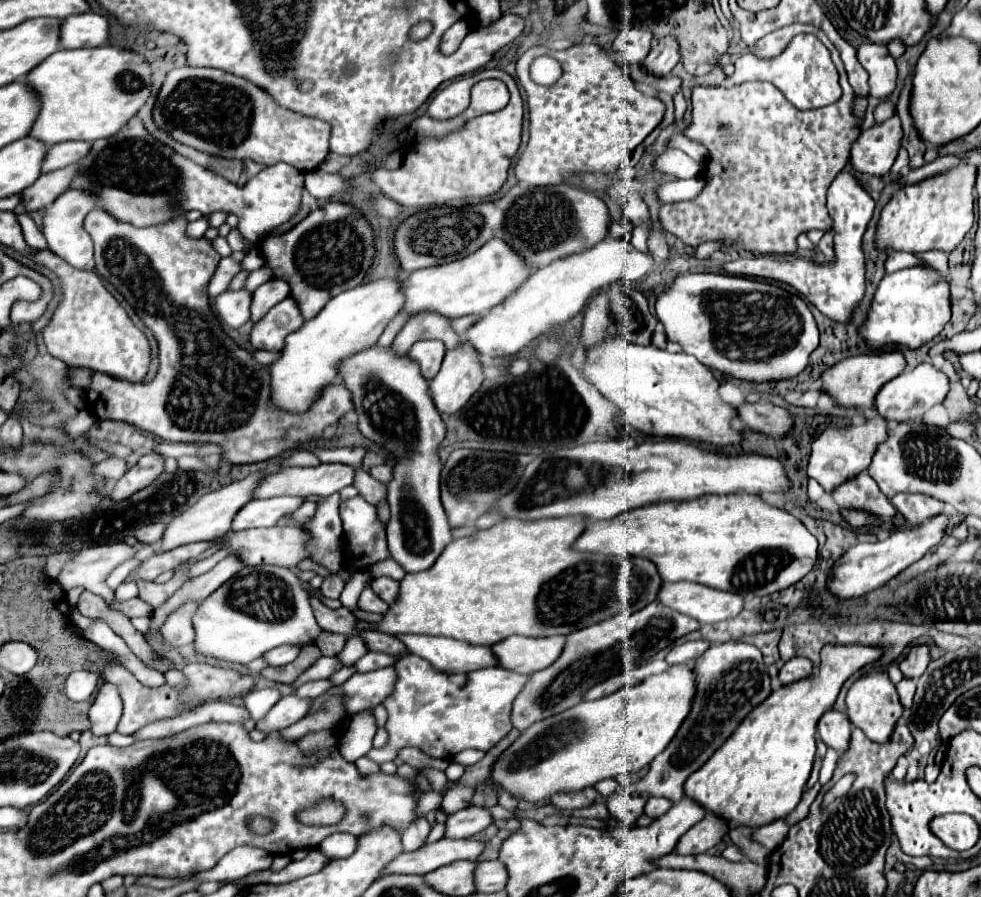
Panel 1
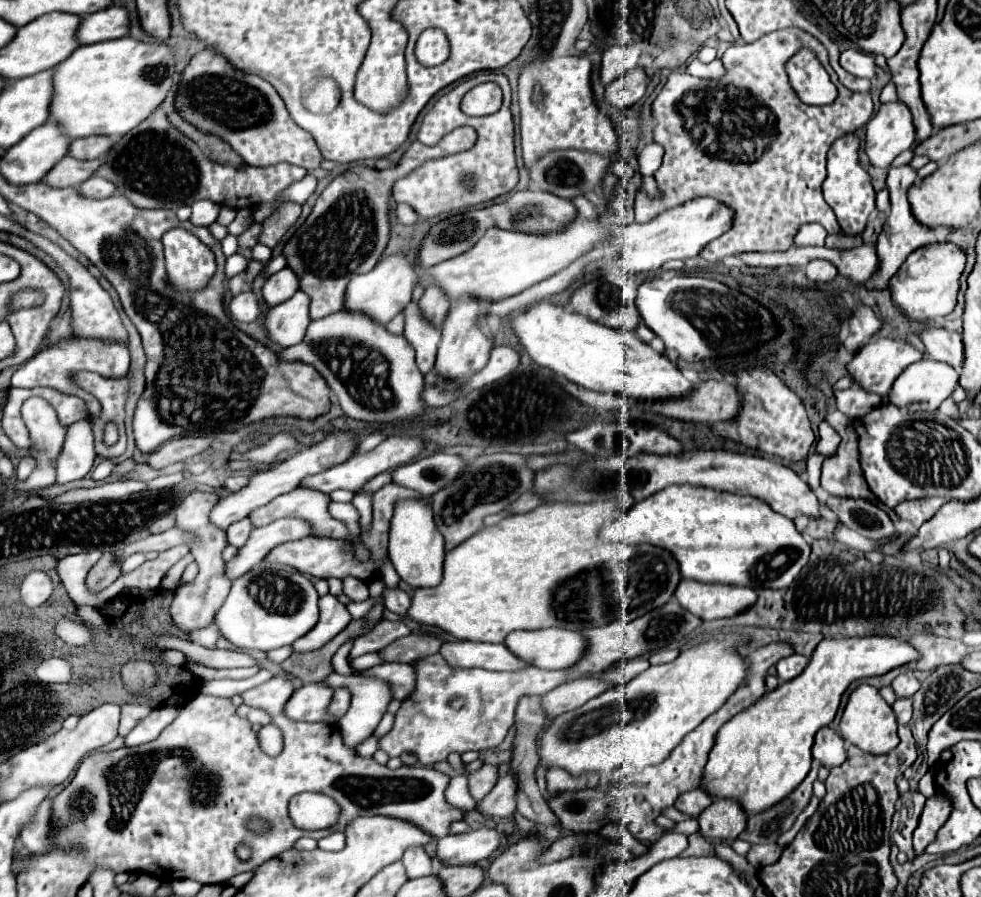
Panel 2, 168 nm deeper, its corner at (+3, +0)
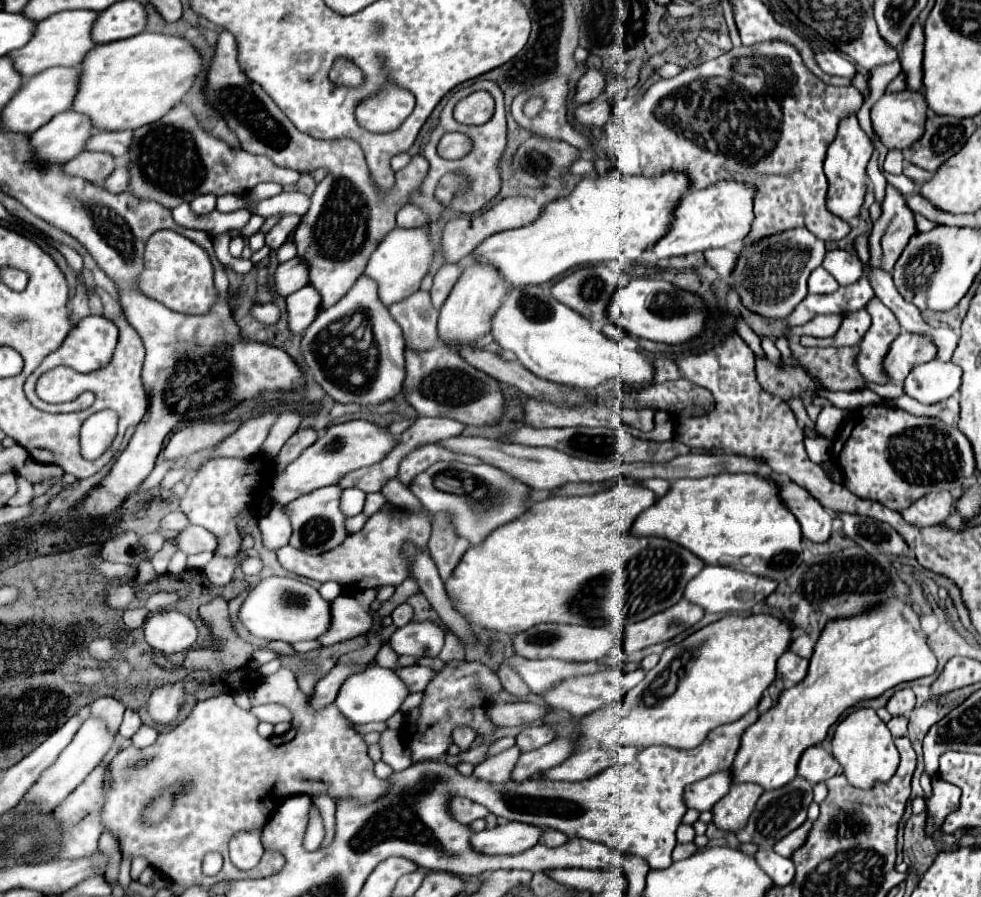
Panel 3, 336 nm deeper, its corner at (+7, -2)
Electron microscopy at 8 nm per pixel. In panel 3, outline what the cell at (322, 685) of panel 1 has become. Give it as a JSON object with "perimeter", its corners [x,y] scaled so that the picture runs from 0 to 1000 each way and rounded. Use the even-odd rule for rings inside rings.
{"perimeter":[[[380,741],[368,750],[360,750],[358,755],[354,755],[354,759],[346,768],[341,786],[360,806],[394,804],[401,795],[407,793],[407,788],[415,775],[417,775],[417,770],[413,768],[413,761],[399,746]]]}

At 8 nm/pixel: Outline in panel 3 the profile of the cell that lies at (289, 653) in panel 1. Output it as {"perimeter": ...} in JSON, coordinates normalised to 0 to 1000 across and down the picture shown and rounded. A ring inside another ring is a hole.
{"perimeter":[[[384,657],[366,659],[364,663],[346,663],[337,670],[337,699],[333,706],[323,710],[329,721],[360,712],[370,708],[378,699],[378,683],[376,674],[382,670]]]}

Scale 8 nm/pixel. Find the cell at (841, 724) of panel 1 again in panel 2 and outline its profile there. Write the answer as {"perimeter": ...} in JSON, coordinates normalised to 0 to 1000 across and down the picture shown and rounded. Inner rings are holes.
{"perimeter":[[[839,810],[831,819],[829,846],[843,857],[857,853],[861,848],[861,826],[857,826],[857,819],[845,810]]]}

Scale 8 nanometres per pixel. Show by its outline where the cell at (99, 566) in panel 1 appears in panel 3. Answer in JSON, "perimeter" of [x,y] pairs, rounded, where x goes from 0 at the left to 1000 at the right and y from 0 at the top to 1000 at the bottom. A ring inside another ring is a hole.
{"perimeter":[[[193,585],[191,590],[187,590],[176,603],[178,603],[180,612],[191,619],[219,612],[219,599],[211,590],[199,588],[199,585]]]}

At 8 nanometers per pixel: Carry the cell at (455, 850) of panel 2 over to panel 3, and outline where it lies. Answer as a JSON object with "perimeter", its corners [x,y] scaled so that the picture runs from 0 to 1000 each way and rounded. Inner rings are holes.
{"perimeter":[[[515,918],[480,931],[480,944],[492,953],[527,953],[547,942],[551,922],[535,918]]]}

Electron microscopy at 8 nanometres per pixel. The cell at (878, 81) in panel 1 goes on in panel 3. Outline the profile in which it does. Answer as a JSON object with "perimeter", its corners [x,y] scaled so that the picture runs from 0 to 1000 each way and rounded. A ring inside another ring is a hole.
{"perimeter":[[[855,57],[833,59],[833,70],[837,72],[837,77],[841,77],[841,81],[847,81],[847,84],[865,86],[865,88],[874,84],[874,75],[867,68],[863,68]]]}

